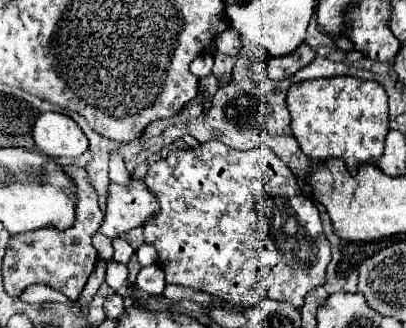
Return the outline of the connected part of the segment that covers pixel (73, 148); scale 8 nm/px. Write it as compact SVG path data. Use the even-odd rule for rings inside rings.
M43 113L35 123L33 139L49 157L79 157L89 147L81 127L61 113Z

